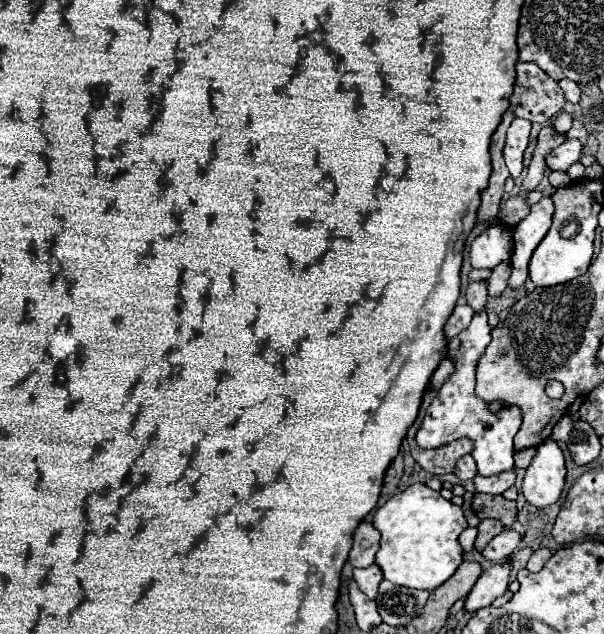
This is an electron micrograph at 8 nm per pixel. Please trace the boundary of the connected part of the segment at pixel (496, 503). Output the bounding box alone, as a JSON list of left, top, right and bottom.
[472,494,518,528]

